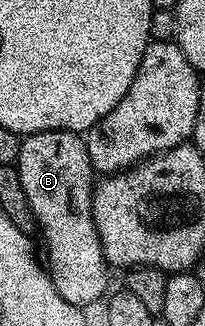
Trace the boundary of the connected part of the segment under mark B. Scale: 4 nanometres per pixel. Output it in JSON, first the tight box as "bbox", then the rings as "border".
{"bbox":[16,130,108,308],"border":[[[72,130],[27,134],[21,139],[16,165],[24,196],[28,196],[34,213],[37,237],[42,237],[46,249],[44,265],[56,292],[68,304],[89,308],[107,293],[108,263],[102,251],[102,235],[94,220],[96,171],[88,156],[85,137]]]}

